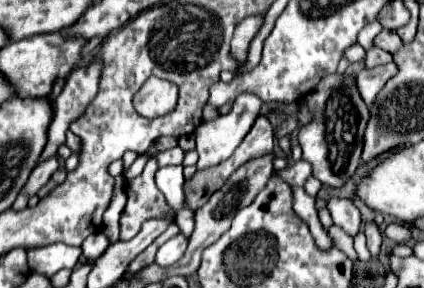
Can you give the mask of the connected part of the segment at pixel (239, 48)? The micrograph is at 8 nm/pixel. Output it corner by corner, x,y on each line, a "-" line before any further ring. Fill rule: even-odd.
254,16
254,18
246,18
242,24
236,26
236,32
234,32
234,38
232,38
232,54
238,60
238,66
244,64
250,42
256,36
256,32
260,30
262,22
264,22
264,16

